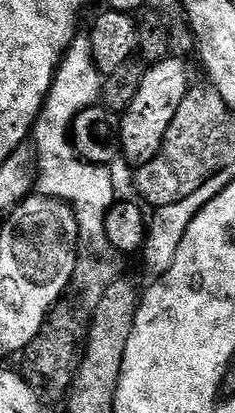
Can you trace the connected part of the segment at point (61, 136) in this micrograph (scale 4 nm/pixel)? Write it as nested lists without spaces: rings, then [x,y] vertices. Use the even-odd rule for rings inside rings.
[[[77,34],[56,71],[50,93],[38,113],[30,136],[31,142],[36,144],[36,191],[51,199],[62,200],[76,215],[80,226],[76,274],[78,283],[93,297],[103,295],[104,288],[118,275],[112,264],[114,250],[106,233],[107,214],[117,202],[118,195],[108,167],[87,163],[76,154],[72,144],[72,122],[78,113],[82,113],[82,109],[90,109],[101,102],[104,81],[105,76],[100,74],[98,65],[94,65],[91,34]]]

